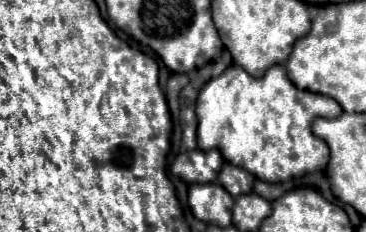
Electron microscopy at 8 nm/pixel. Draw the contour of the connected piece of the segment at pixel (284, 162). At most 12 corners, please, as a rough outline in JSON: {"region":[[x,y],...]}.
{"region":[[283,65],[201,87],[197,147],[261,181],[327,167],[335,99]]}

